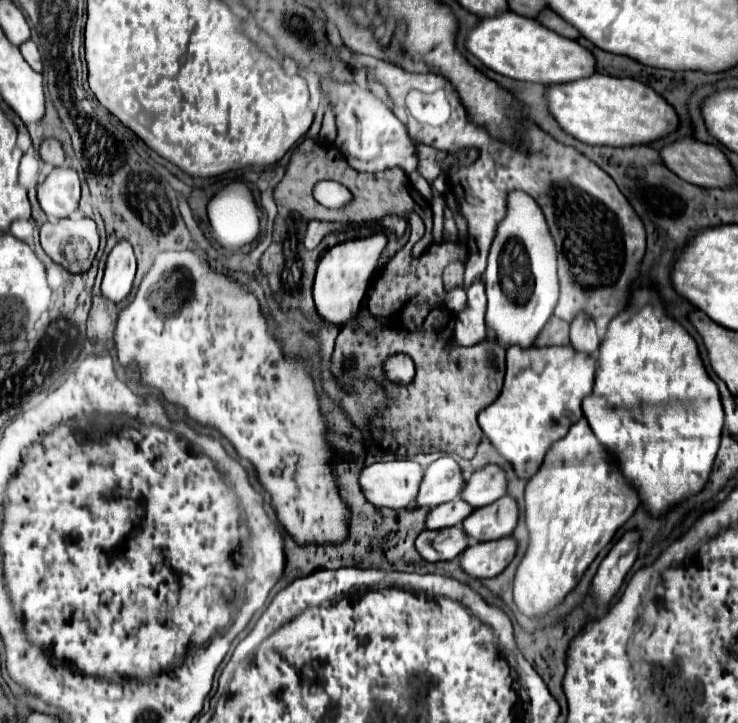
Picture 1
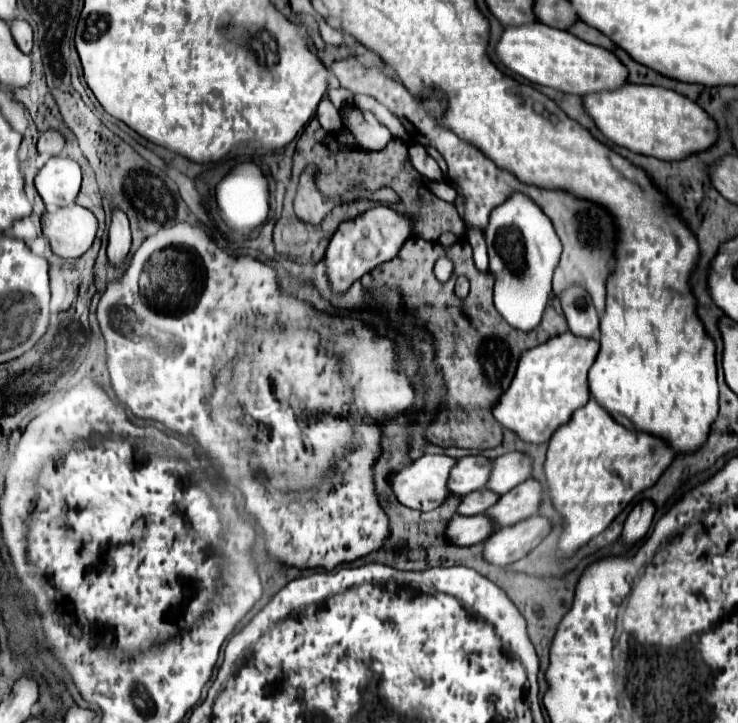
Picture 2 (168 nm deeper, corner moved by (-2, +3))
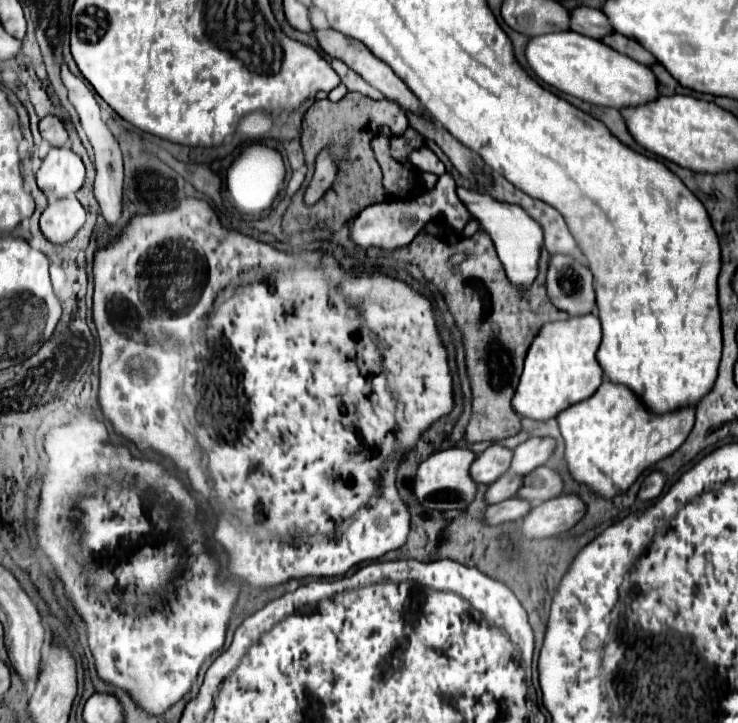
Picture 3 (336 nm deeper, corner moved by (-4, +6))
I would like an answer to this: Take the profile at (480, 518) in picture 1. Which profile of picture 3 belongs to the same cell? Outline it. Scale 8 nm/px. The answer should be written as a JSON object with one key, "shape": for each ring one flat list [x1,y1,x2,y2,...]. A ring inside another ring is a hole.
{"shape":[[540,466,534,472,526,474,522,488,516,492,516,498,530,500,532,506,538,506,540,502,560,496,560,492,562,492,562,478,548,466]]}

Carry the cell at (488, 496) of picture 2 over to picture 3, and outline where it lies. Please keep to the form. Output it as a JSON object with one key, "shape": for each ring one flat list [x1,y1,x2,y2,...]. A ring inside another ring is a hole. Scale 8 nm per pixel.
{"shape":[[504,474,494,484,488,486,488,490,484,494,484,500,486,500,486,504,496,504,496,502,502,502,502,500,508,500,516,494,516,490,520,486,522,486,522,476]]}

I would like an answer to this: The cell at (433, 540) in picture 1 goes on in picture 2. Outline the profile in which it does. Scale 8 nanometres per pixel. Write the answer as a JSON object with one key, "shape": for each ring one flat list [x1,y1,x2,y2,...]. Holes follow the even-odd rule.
{"shape":[[454,515,448,523,446,537,456,545,474,545,486,541,494,533,494,521,488,515]]}

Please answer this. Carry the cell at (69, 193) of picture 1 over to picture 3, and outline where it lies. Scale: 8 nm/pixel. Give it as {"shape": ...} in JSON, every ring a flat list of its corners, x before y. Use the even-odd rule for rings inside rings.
{"shape":[[52,148,36,172,36,182,50,200,74,196,84,184,84,164,70,148]]}

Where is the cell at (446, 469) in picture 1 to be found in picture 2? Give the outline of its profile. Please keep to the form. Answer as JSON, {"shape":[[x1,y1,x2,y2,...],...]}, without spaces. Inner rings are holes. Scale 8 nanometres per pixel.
{"shape":[[468,455,458,459,454,471,450,473,450,493,468,495,472,491,480,491,486,487,486,481,492,473,492,459,484,455]]}

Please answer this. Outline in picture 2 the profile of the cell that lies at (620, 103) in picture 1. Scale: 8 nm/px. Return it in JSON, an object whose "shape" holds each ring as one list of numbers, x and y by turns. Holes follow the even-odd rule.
{"shape":[[628,83,616,91,592,93,582,99,598,129,612,143,634,153,664,161,682,161,694,153,710,149,718,141,716,121,698,103,664,87]]}

